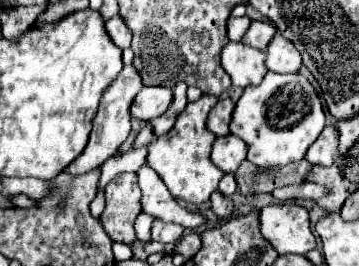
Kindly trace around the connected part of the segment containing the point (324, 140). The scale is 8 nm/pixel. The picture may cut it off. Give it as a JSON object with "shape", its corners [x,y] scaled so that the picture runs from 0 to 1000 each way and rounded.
{"shape":[[[911,466],[889,519],[872,534],[872,549],[855,564],[850,602],[861,617],[894,617],[894,624],[922,624],[942,590],[944,504],[930,466]]]}

